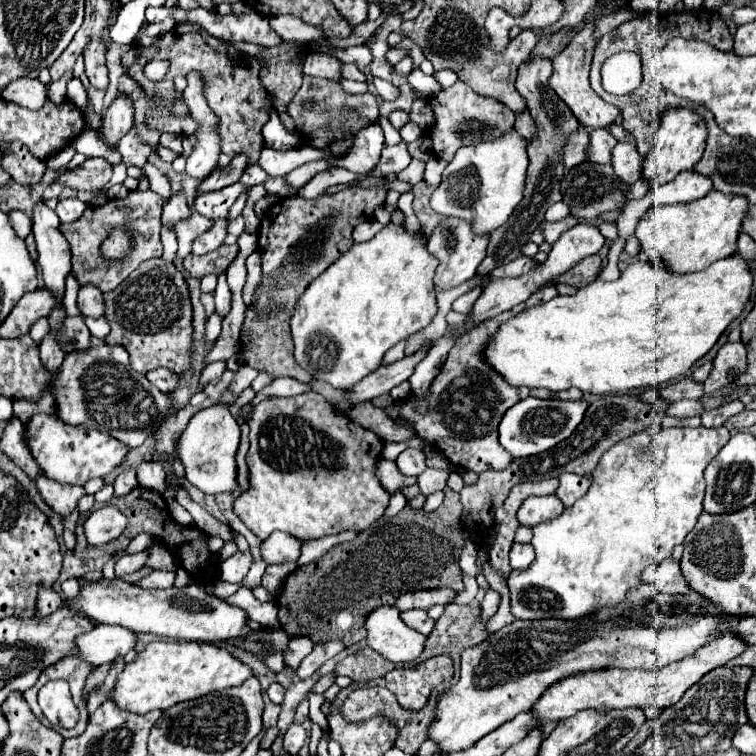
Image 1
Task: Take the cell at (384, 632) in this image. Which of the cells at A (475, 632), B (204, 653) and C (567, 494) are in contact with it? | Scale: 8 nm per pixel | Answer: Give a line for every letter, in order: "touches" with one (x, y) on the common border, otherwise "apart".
A: touches (420, 652)
B: apart
C: apart

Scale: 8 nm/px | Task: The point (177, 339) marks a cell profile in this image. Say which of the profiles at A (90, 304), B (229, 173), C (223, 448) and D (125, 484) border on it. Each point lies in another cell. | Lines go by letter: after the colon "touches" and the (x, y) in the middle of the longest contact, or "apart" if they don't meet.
A: touches (103, 304)
B: apart
C: apart
D: apart

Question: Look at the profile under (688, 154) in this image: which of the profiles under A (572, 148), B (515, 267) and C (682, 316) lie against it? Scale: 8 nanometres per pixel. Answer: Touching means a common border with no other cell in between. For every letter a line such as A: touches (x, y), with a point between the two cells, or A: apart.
A: apart
B: apart
C: apart

